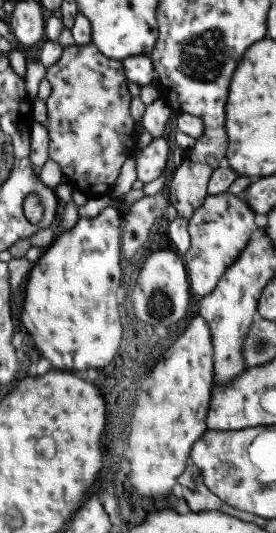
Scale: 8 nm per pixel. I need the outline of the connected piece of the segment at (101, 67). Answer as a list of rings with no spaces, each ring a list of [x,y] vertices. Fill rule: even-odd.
[[[91,43],[73,44],[63,47],[57,61],[46,68],[44,79],[50,85],[49,96],[44,99],[48,159],[59,165],[62,175],[66,177],[65,183],[87,198],[109,194],[123,162],[133,151],[133,140],[136,137],[134,121],[129,114],[131,97],[122,73],[121,62],[101,55]]]

